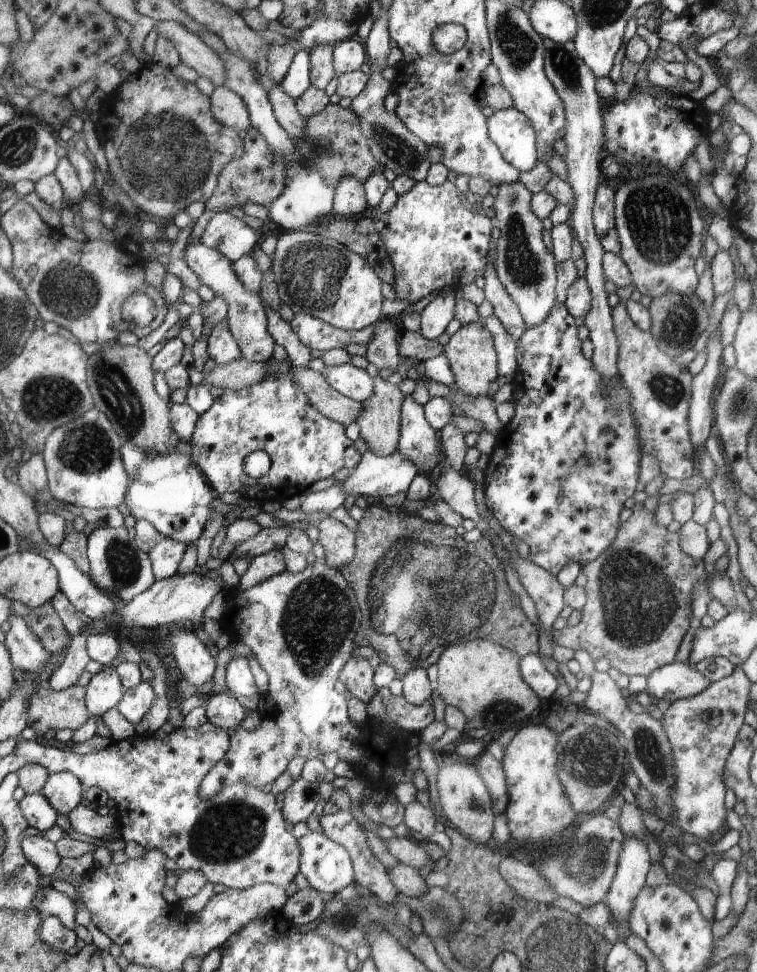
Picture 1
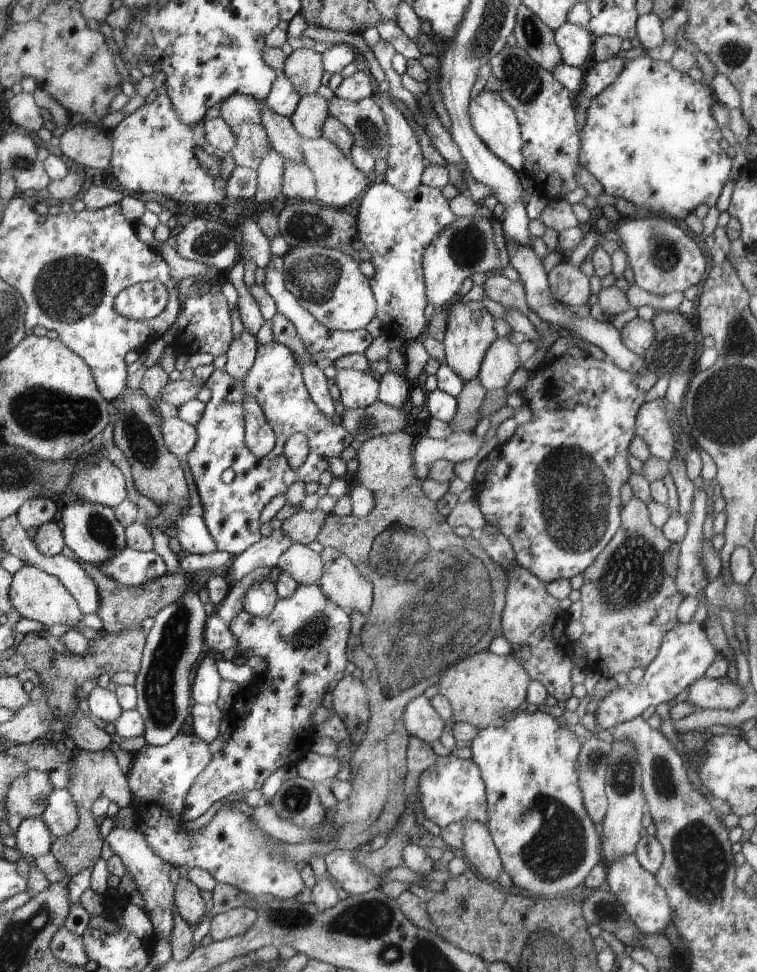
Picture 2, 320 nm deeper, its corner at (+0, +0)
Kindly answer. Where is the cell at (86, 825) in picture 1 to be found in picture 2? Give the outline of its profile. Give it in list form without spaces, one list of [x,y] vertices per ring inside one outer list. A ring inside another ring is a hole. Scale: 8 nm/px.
[[[114,827],[104,841],[108,842],[116,856],[120,856],[120,860],[136,882],[139,894],[142,895],[144,900],[143,909],[153,924],[152,942],[158,940],[170,942],[172,930],[174,930],[175,884],[172,883],[168,875],[168,863],[158,853],[154,852],[154,849],[149,846],[144,833],[138,828],[126,830]]]

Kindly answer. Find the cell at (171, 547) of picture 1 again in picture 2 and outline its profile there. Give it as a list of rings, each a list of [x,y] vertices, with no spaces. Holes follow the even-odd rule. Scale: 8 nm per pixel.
[[[128,548],[122,549],[111,560],[100,563],[99,569],[108,578],[129,587],[142,586],[168,572],[166,560],[153,550],[135,551]]]

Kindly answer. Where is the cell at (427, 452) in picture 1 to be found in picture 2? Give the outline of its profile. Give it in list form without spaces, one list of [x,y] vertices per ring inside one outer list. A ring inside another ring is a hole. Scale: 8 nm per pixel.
[[[388,368],[379,381],[378,400],[396,408],[409,407],[411,390],[406,376]]]

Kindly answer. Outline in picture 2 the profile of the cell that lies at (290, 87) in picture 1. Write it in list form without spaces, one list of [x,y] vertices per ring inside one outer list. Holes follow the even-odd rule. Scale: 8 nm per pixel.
[[[278,72],[278,80],[271,86],[271,92],[265,98],[265,105],[280,116],[290,118],[298,106],[300,96],[293,82],[282,72]]]

